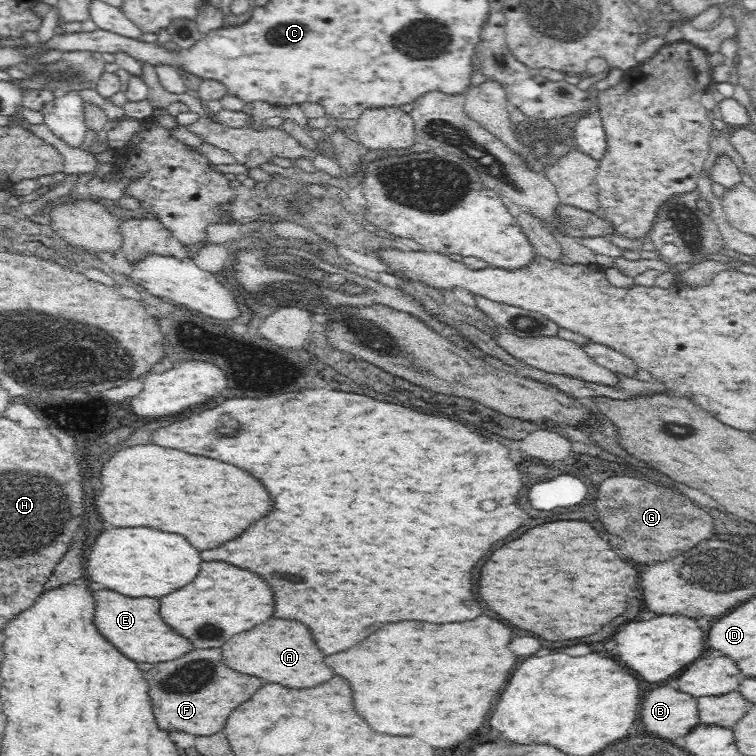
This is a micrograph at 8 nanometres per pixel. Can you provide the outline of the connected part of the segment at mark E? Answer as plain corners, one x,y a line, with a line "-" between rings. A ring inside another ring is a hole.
92,590
92,598
96,602
94,620
91,620
95,632
126,658
134,662
166,662
192,650
188,642
164,630
164,622
156,618
156,598
124,598
110,590

